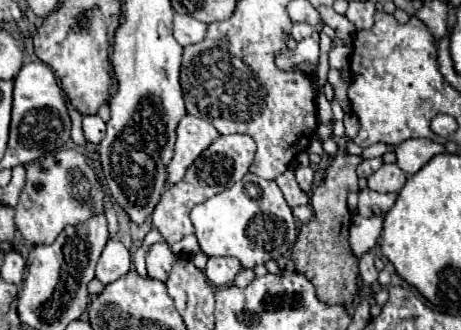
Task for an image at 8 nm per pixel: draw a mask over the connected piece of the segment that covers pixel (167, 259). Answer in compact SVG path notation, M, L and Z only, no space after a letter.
M166 241L154 243L146 253L146 269L152 279L166 281L166 277L172 269L172 263L174 263L174 253L170 251Z

